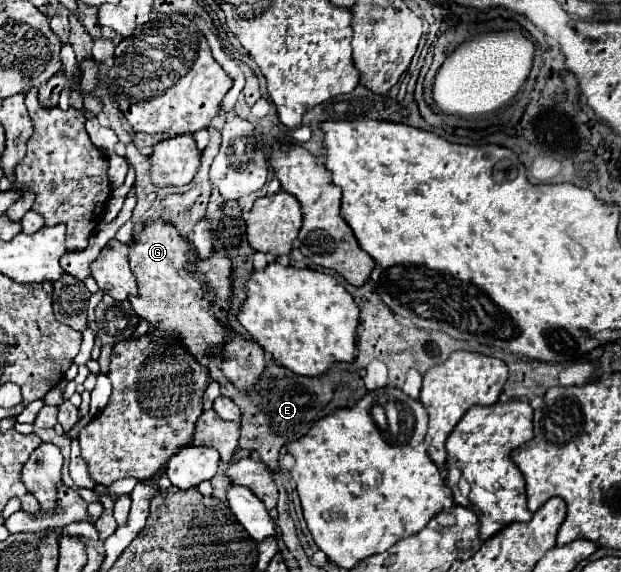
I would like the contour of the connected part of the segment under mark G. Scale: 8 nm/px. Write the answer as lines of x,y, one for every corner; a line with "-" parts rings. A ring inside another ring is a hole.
155,220
143,224
139,236
129,244
129,264
139,286
137,296
129,296
129,302
135,314
149,322
149,330
159,332
157,338
179,336
195,360
223,354
221,346
231,334
227,312
233,294
233,262
225,254
213,252
203,260
193,242
183,238
171,222

